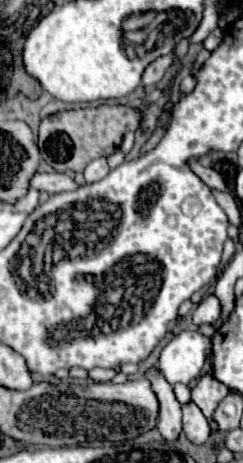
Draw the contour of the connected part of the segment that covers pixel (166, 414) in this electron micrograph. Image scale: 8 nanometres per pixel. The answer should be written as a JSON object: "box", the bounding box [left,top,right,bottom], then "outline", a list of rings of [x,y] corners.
{"box":[146,367,182,441],"outline":[[[150,367],[146,371],[146,379],[150,381],[152,391],[156,393],[158,405],[160,405],[158,429],[164,439],[174,441],[178,437],[178,433],[182,431],[182,411],[180,411],[180,403],[174,395],[174,389],[158,367]]]}

